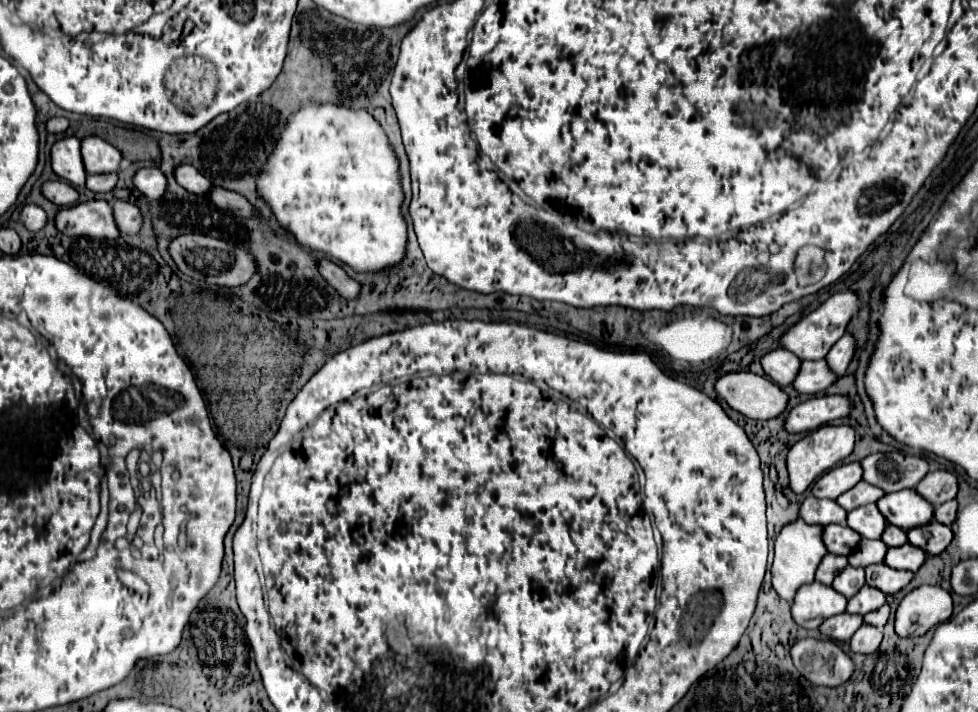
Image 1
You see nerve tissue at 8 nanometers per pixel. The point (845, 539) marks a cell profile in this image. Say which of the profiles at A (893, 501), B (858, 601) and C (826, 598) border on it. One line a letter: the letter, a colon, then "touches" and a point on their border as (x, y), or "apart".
A: apart
B: apart
C: apart

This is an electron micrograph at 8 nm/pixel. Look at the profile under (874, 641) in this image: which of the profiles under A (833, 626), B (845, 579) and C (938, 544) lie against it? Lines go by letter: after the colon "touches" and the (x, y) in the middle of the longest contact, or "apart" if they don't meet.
A: touches (855, 632)
B: apart
C: apart

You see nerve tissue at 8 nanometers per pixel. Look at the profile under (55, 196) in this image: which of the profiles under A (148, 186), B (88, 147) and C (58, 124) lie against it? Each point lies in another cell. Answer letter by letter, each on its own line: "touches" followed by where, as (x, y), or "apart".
A: apart
B: apart
C: apart

